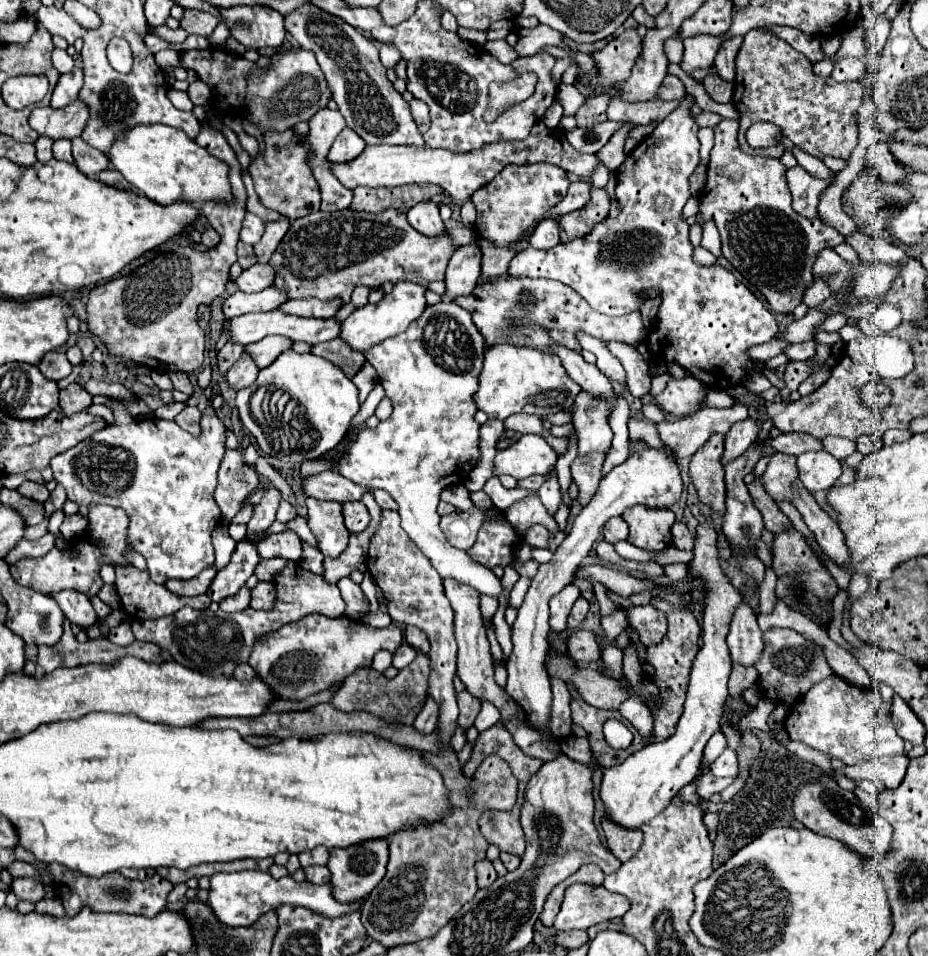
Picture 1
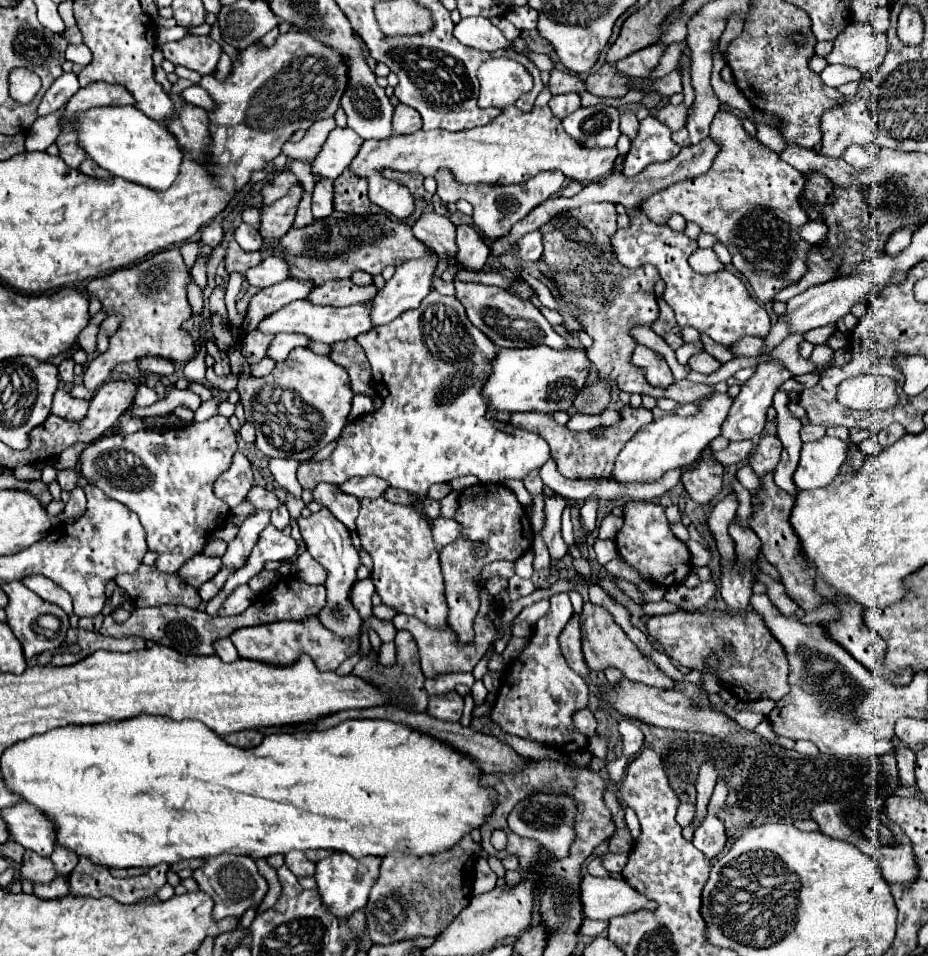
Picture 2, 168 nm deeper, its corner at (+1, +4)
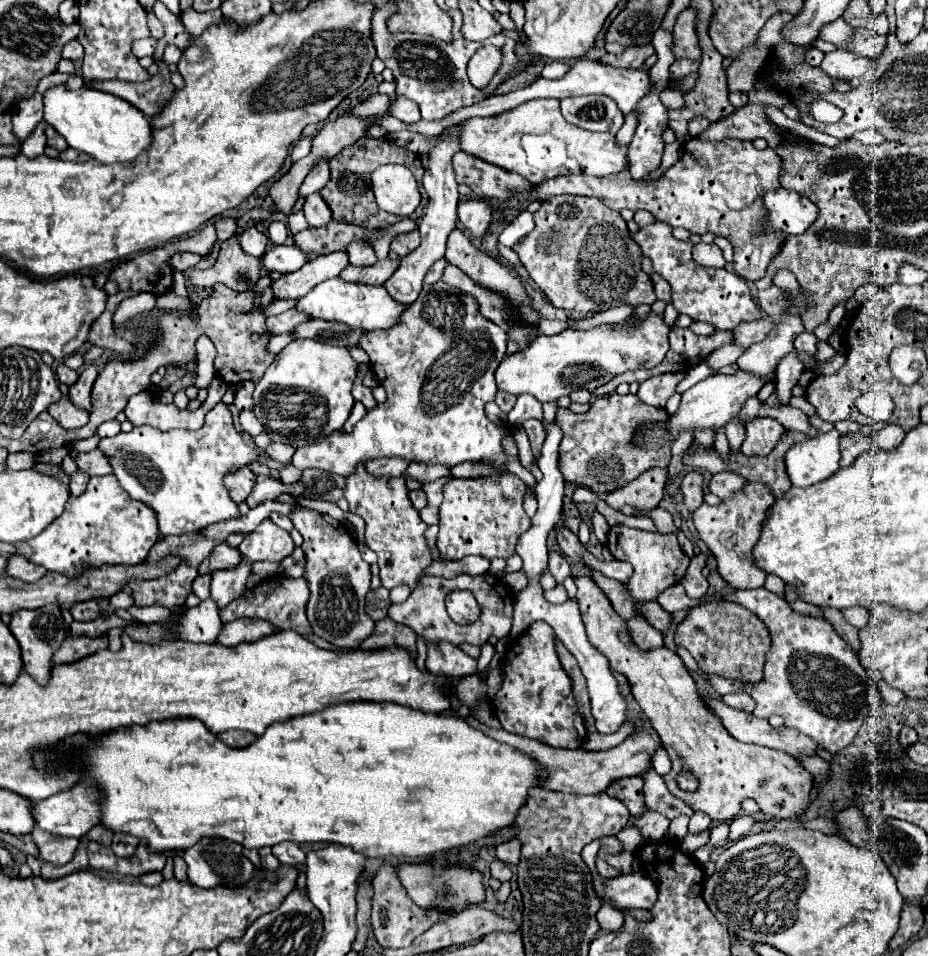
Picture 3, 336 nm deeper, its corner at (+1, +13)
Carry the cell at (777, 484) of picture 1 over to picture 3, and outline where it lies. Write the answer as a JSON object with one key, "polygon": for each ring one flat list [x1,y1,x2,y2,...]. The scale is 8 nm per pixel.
{"polygon":[[756,417,746,425,746,439,742,443,744,455,768,455,780,437,784,435,784,427,772,417]]}

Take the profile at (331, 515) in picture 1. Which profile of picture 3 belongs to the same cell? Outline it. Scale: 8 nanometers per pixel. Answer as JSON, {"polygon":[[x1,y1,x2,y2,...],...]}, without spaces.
{"polygon":[[298,505,298,507,292,509,290,519,292,519,294,527,304,537,304,543,302,543,302,549,306,553,306,575,304,577,310,583,308,621,314,629,314,635,330,641,336,647,354,647,356,649,360,645,360,641,364,641,370,635,368,631,374,625,368,619,362,621,360,617,364,617,364,613,362,613,362,609,358,609,360,603,364,603,366,593,370,591,370,577,372,577,370,575,370,565,362,559,358,543,352,539,348,529,340,521,334,521,330,515,324,515,324,513,318,513,318,511,312,511,312,509,306,509,306,507]]}

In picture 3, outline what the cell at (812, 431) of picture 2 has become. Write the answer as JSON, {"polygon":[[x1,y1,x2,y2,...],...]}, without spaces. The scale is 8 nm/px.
{"polygon":[[762,405,760,417,774,417,774,419,778,419,788,431,798,431,798,433,804,433,808,437,818,435,818,429,810,423,810,417,804,415,802,411,794,409,794,407,782,407,782,405,768,407,768,405]]}

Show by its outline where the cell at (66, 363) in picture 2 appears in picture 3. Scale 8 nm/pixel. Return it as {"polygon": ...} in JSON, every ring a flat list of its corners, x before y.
{"polygon":[[60,363,60,365,58,365,58,369,56,369,56,375,58,375,58,379,60,379,62,383,66,383,66,385,72,385,72,383,76,383,76,379,78,379,78,373,76,373,74,369,66,367,64,363]]}

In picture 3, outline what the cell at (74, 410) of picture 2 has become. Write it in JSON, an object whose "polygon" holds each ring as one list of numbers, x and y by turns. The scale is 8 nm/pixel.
{"polygon":[[62,397,60,401,52,403,48,407,48,413,64,427,64,429,76,429,88,423,88,413,80,407,76,407,68,397]]}

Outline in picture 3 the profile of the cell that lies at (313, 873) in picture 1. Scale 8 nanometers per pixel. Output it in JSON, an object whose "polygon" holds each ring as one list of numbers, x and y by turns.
{"polygon":[[280,843,276,847,272,847,272,853,278,857,278,861,282,865,288,867,302,867,306,863,306,853,300,849,298,843]]}

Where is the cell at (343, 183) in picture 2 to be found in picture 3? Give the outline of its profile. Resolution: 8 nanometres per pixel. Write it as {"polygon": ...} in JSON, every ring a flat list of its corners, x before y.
{"polygon":[[362,137,362,141,356,141,354,145,344,147,336,157,330,159,332,177,326,183,326,187,320,191,324,201,332,209,332,217,342,219,342,221,352,221,352,223,364,225,368,229,392,225,396,221,396,217,390,217,388,213,380,211,380,207,376,205,376,201,372,197,370,175,372,175,374,169,378,169,384,163,404,163,404,161,406,161,406,149,388,145,388,141,384,141,384,139]]}

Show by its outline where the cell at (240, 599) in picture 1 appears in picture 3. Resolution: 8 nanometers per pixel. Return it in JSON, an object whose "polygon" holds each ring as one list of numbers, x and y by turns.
{"polygon":[[264,519,252,533,244,537,238,549,252,563,254,561,282,561,294,551,294,541,288,531,280,529,270,519]]}

